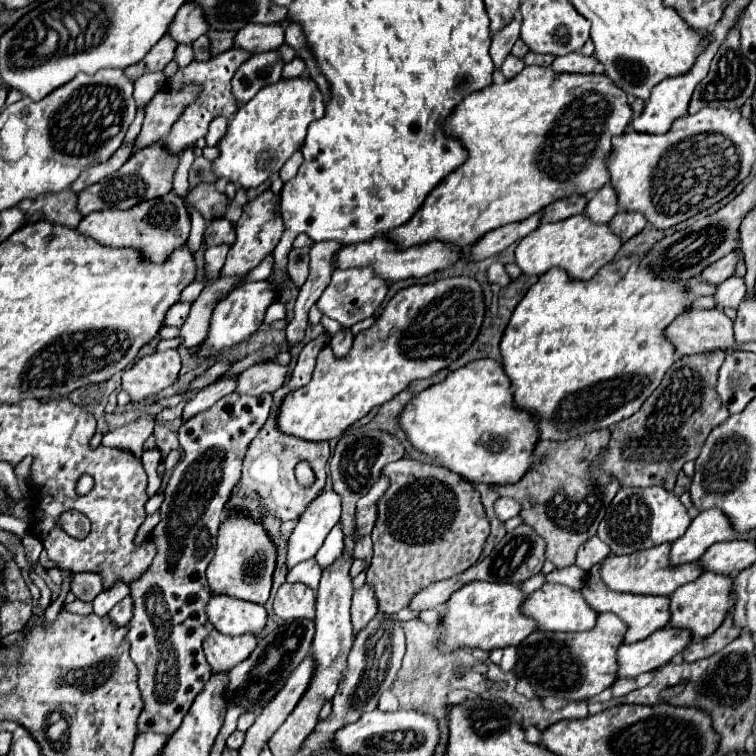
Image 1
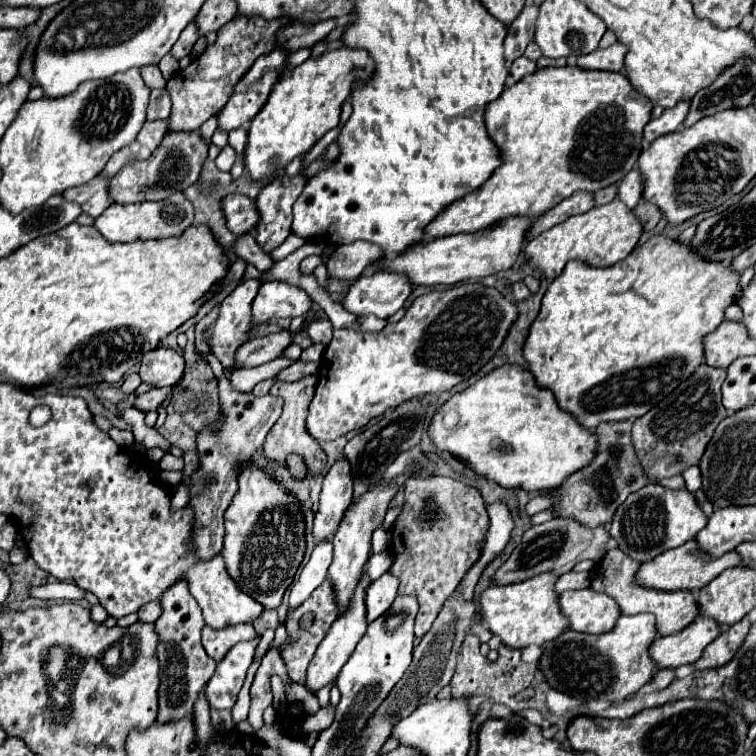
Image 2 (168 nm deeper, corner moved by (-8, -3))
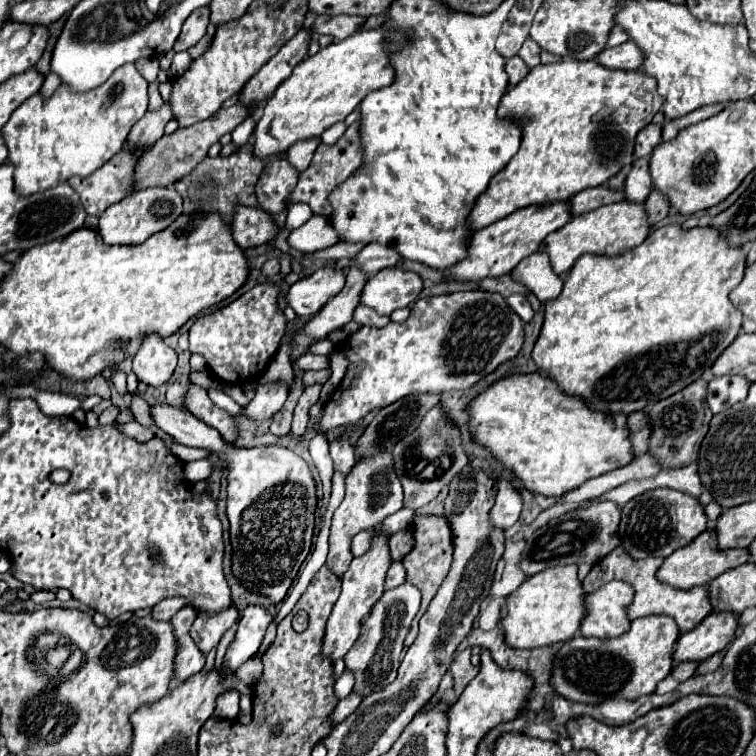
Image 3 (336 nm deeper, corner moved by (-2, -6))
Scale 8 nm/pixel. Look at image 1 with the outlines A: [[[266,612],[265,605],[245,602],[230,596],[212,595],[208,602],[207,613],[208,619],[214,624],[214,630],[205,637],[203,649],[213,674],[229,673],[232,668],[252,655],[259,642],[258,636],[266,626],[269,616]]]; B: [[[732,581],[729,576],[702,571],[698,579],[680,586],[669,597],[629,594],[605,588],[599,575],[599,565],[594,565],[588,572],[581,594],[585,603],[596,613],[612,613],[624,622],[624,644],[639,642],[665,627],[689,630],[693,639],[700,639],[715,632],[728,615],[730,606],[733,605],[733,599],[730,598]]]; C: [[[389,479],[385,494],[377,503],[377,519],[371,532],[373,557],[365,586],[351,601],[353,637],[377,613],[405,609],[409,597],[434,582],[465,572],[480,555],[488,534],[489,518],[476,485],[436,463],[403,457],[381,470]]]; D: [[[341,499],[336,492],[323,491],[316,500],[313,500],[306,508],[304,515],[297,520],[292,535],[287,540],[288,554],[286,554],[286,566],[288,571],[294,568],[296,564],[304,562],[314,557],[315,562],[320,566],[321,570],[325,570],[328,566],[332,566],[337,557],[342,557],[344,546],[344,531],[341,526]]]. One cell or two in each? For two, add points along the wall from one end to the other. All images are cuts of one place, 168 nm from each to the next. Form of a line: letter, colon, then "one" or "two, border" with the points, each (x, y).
A: two, border (214, 629), (230, 635), (253, 634), (257, 638)
B: two, border (669, 597), (669, 619), (666, 624), (667, 626)
C: two, border (365, 585), (370, 588), (379, 612)
D: two, border (339, 521), (325, 536), (314, 556)

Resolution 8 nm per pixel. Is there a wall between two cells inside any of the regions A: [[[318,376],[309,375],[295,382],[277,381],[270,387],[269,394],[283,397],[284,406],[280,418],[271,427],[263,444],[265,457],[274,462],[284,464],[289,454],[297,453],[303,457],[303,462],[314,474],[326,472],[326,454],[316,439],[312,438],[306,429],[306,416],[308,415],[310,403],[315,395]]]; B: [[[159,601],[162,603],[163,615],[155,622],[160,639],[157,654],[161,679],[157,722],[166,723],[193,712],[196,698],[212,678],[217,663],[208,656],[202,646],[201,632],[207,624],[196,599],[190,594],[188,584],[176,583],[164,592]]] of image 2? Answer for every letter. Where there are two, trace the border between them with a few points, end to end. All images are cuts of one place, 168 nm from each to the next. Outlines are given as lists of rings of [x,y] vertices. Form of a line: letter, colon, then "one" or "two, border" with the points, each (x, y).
A: one
B: one

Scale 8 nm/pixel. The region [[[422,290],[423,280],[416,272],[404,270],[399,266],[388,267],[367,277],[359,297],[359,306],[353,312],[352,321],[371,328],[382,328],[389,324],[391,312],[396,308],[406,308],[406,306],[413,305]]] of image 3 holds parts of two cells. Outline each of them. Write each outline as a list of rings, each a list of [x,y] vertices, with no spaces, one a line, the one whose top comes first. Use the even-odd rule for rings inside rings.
[[[388,267],[367,277],[359,305],[367,306],[381,316],[390,316],[396,308],[413,305],[423,290],[423,280],[414,271]]]
[[[359,305],[353,312],[352,321],[353,320],[358,324],[378,329],[388,325],[390,322],[390,317],[381,316],[367,306]]]

